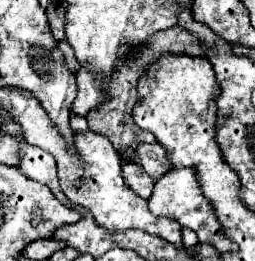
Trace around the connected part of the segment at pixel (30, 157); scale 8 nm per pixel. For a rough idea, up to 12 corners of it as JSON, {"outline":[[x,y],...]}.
{"outline":[[22,138],[20,170],[26,178],[46,184],[64,204],[56,160]]}

